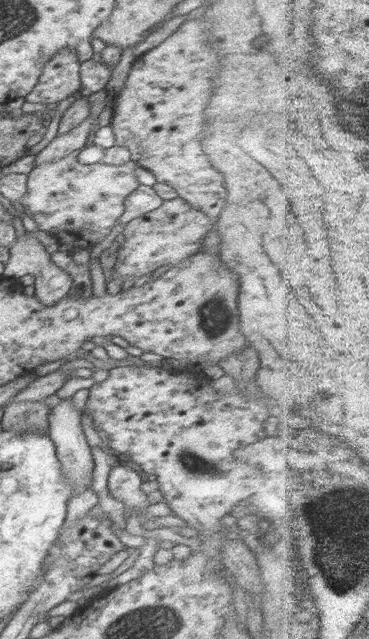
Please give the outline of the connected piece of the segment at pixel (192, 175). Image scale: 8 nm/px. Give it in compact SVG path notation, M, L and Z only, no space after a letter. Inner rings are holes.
M188 21L180 33L172 33L172 36L159 43L154 49L137 56L132 64L130 73L122 87L110 90L109 103L113 102L113 116L111 128L116 140L115 145L127 147L131 153L131 160L138 166L153 173L156 180L166 184L178 193L195 209L202 209L204 213L210 213L210 217L216 217L220 213L218 201L226 197L224 181L218 171L210 165L204 149L200 149L200 131L204 125L204 109L206 101L210 97L210 77L214 69L214 53L206 45L206 49L200 49L200 41L196 41L196 25Z

